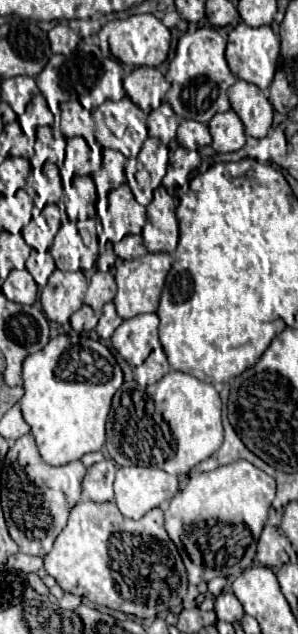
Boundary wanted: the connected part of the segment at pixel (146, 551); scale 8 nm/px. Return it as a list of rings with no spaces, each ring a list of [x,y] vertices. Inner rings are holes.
[[[79,502],[69,514],[69,522],[57,536],[51,552],[45,556],[45,570],[57,580],[57,584],[75,596],[85,596],[93,604],[121,610],[137,618],[155,618],[161,610],[171,610],[181,604],[187,594],[187,572],[183,560],[163,528],[163,510],[153,508],[141,520],[125,518],[113,502]]]

